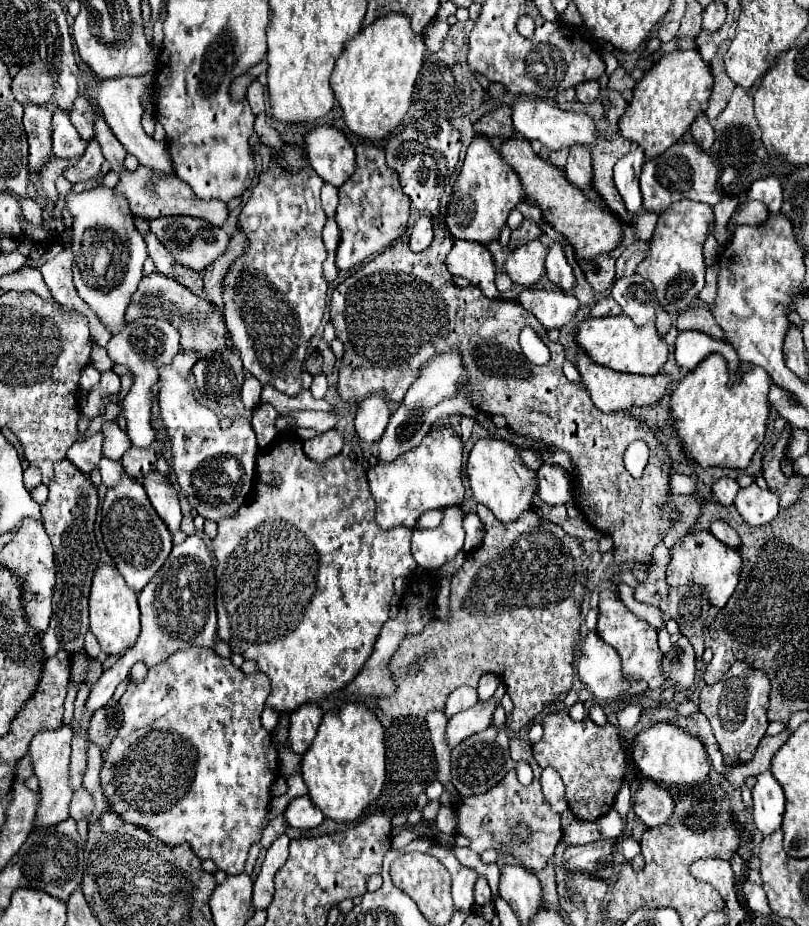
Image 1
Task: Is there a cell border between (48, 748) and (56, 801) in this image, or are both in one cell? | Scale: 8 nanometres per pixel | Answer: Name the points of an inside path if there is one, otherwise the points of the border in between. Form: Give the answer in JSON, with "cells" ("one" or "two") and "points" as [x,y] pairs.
{"cells":"one","points":[[51,775]]}

